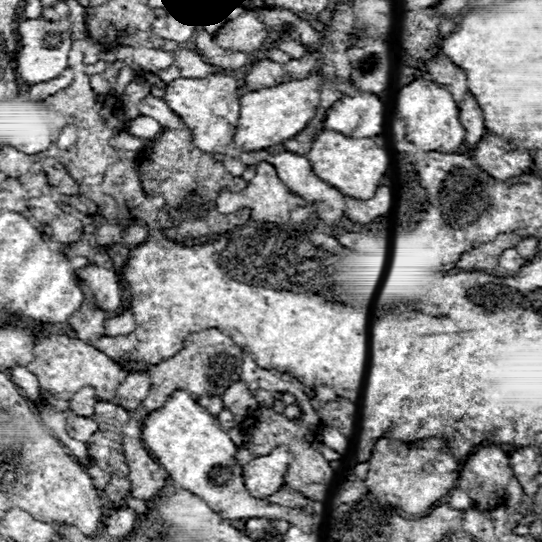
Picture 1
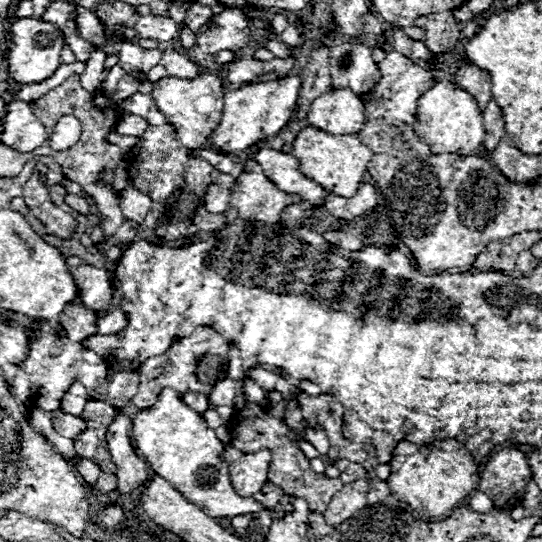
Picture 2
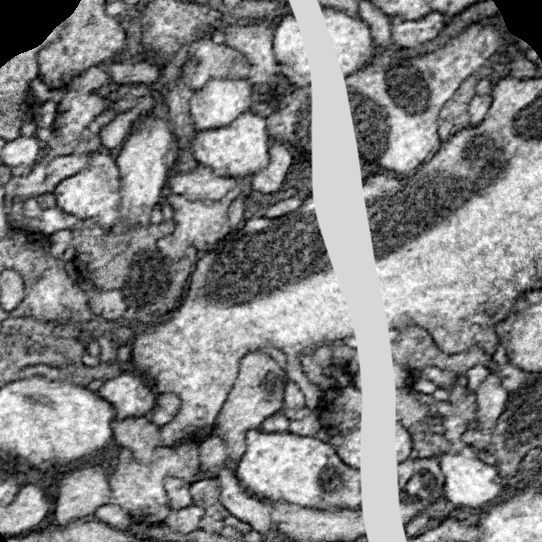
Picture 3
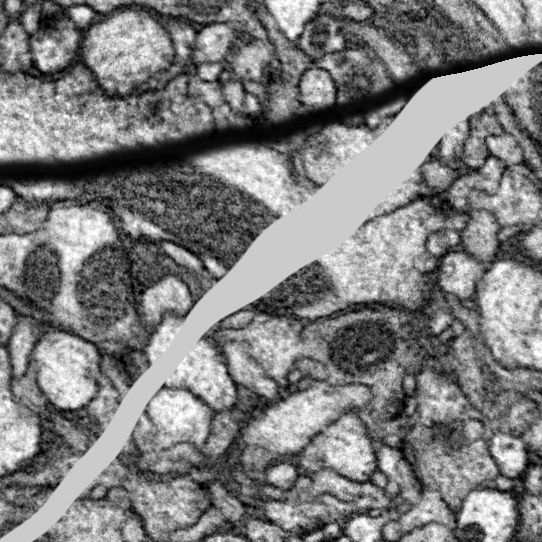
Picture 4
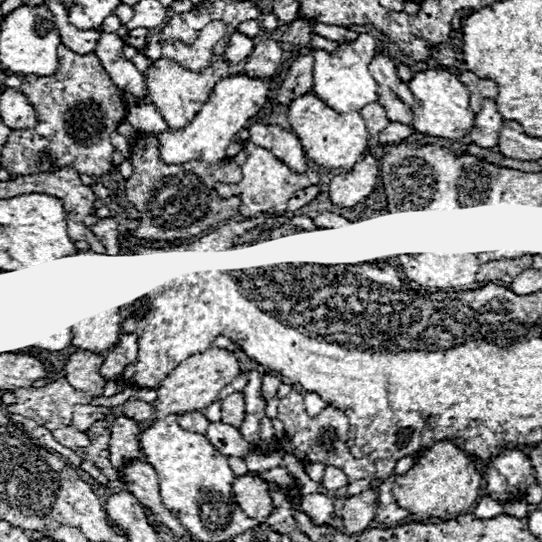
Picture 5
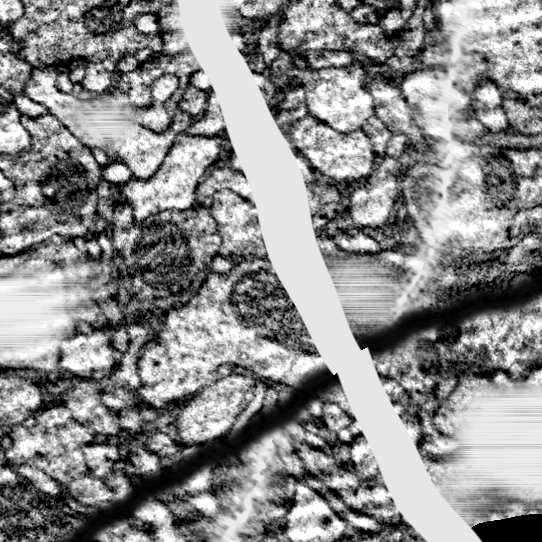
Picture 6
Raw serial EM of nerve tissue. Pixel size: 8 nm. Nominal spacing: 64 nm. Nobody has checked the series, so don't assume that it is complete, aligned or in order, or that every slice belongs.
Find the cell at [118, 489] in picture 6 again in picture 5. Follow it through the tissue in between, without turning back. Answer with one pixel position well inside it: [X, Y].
[98, 453]

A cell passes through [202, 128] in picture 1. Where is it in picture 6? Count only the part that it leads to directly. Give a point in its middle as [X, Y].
[142, 151]

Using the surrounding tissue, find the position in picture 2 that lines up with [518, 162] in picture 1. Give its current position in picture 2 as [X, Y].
[534, 164]

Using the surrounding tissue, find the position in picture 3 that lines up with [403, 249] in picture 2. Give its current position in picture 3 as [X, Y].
[382, 169]

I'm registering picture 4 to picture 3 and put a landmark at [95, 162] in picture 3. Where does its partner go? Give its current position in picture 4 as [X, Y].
[316, 468]

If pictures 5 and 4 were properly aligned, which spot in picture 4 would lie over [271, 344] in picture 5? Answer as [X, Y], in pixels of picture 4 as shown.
[258, 173]

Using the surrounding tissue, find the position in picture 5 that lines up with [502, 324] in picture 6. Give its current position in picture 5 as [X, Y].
[485, 406]

